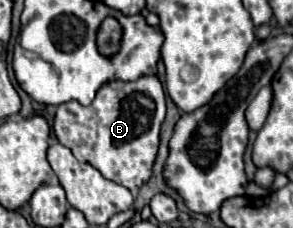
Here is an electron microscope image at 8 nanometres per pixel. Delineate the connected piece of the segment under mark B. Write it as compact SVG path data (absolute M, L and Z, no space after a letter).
M151 75L133 83L109 81L97 91L97 97L87 107L77 101L59 105L53 121L53 133L59 143L69 147L79 161L91 163L105 179L127 187L135 195L151 177L151 169L159 151L163 119L163 85L155 75Z

